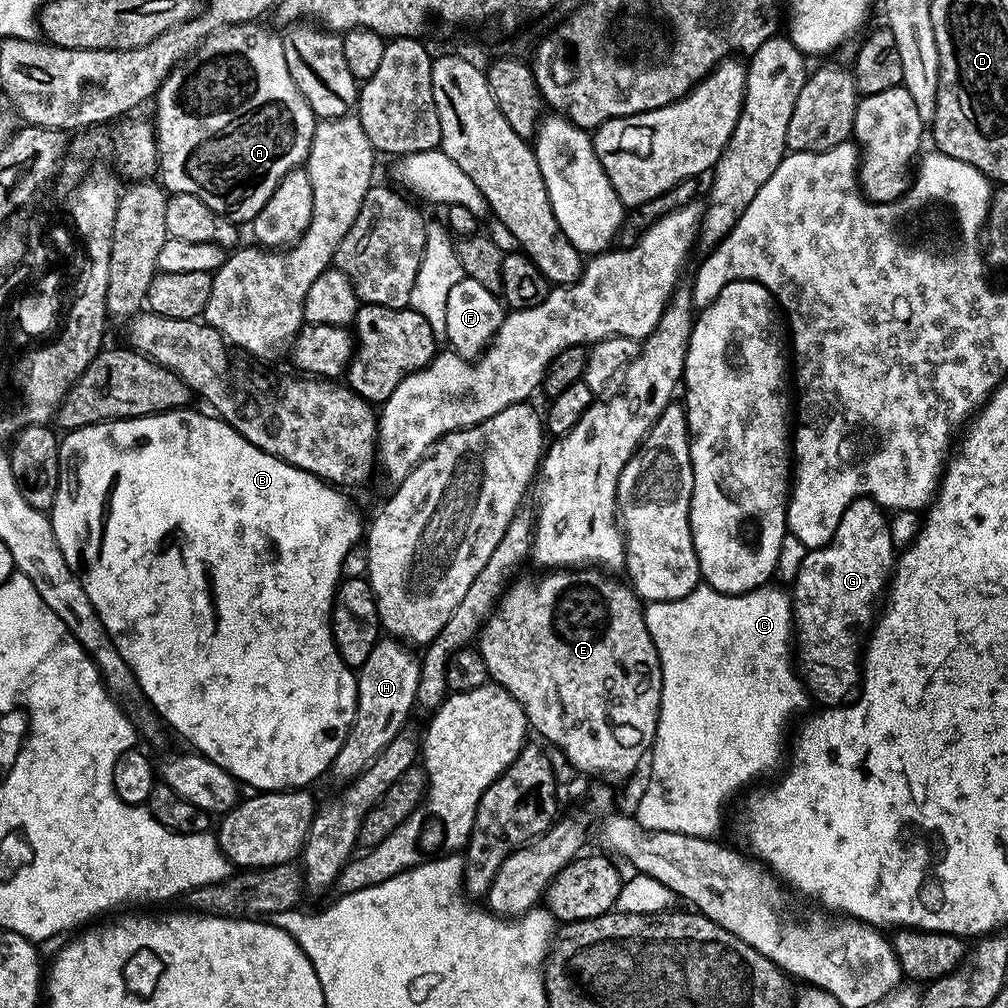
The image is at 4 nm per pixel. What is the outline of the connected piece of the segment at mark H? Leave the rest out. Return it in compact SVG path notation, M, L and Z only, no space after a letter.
M381 638L376 641L374 650L370 650L370 658L358 670L356 677L356 713L354 722L346 734L346 742L342 742L342 750L334 758L330 769L330 776L337 780L337 785L343 786L350 780L362 774L378 758L378 754L386 746L390 746L397 734L405 731L408 715L411 714L412 708L417 707L416 691L418 690L418 678L420 677L420 661L414 655L413 649L405 646L401 641L395 638Z

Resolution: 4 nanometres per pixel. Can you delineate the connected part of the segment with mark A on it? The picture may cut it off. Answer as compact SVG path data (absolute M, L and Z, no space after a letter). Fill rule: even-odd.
M260 22L235 24L214 33L210 38L206 38L197 46L194 56L195 59L208 61L198 65L181 84L179 75L173 74L165 78L154 97L154 105L156 104L154 127L156 129L159 183L169 193L181 192L182 194L194 194L194 198L202 198L202 202L206 202L206 206L210 206L210 210L214 210L220 216L225 216L227 220L233 222L241 222L240 220L251 222L258 214L258 210L262 210L262 206L266 206L266 202L270 202L270 194L274 194L278 182L282 182L284 175L290 170L301 167L307 161L310 142L314 138L314 130L318 123L318 117L310 110L306 98L302 98L298 86L294 86L294 78L290 78L290 66L286 66L286 54L281 33L271 32L270 29L263 28L262 25L263 23Z

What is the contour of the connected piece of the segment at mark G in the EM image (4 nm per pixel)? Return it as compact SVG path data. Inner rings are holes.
M859 496L854 502L850 502L850 506L846 506L846 510L842 514L842 518L838 522L838 530L834 534L834 538L826 546L814 548L803 553L805 556L800 560L800 568L804 572L800 572L796 576L796 585L790 588L790 599L792 601L792 618L794 621L794 663L804 681L804 687L808 689L808 695L813 701L816 700L817 705L824 708L838 708L849 703L848 700L853 699L854 693L862 684L862 632L860 636L860 628L863 630L871 629L877 615L877 605L881 603L882 597L885 595L886 589L890 584L890 577L894 567L894 545L891 538L891 526L889 517L886 515L885 509L876 504L869 496Z

